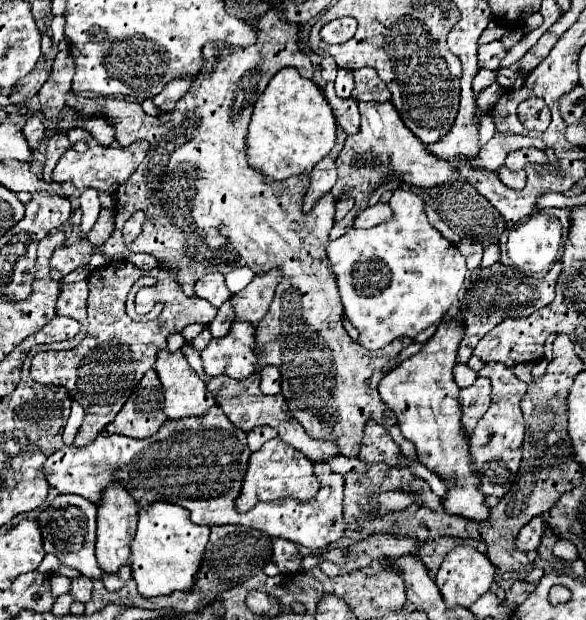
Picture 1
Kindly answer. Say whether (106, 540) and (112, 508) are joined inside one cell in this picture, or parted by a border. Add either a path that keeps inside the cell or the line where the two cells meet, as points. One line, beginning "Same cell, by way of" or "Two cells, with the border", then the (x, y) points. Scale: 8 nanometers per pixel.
Same cell, by way of (111, 532)

